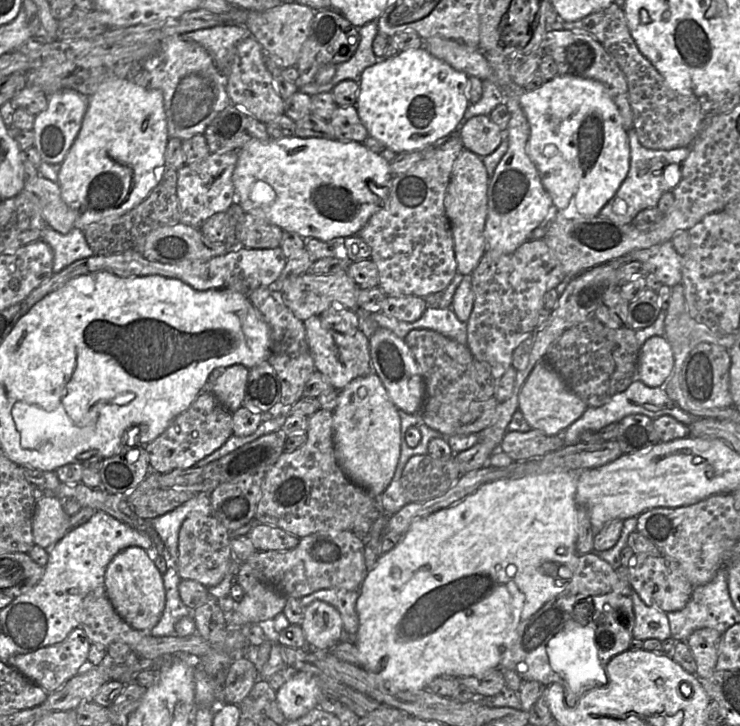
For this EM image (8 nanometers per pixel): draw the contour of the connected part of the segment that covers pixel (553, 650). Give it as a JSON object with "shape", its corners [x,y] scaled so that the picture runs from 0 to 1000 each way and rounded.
{"shape":[[[761,865],[739,887],[739,902],[745,920],[761,935],[764,955],[782,955],[796,939],[818,945],[823,935],[808,905],[803,871],[796,865]]]}

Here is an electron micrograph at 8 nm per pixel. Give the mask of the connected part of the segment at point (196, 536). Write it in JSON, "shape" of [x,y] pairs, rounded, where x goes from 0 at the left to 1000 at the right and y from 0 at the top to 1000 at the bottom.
{"shape":[[[259,707],[247,718],[241,737],[239,787],[245,798],[269,802],[278,809],[296,804],[315,773],[309,730],[286,708]]]}

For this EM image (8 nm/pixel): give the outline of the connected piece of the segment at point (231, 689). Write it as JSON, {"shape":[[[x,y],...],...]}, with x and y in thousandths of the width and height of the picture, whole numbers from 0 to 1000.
{"shape":[[[334,905],[319,908],[305,934],[303,970],[323,971],[336,957],[350,933],[347,920]]]}

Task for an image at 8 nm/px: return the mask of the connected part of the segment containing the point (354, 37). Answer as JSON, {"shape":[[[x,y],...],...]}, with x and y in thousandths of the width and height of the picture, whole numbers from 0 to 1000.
{"shape":[[[450,11],[426,17],[415,55],[408,63],[400,94],[404,105],[399,117],[405,121],[426,113],[426,103],[441,88],[458,90],[469,85],[480,73],[486,58],[484,39],[476,34],[459,17]]]}

